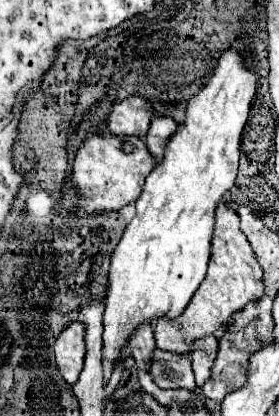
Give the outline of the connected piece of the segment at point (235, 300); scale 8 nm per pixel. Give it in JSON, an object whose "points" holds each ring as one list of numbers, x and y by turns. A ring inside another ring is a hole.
{"points":[[219,201,215,209,215,231,211,241,209,271,195,295,191,297,185,311,179,315,179,319,157,319,157,323,153,325,157,347,173,353,187,353,195,339,215,333,219,327,227,325,233,311,243,309,247,301,257,299,261,295,263,271,253,257,247,237,239,229,239,215,225,201]]}

